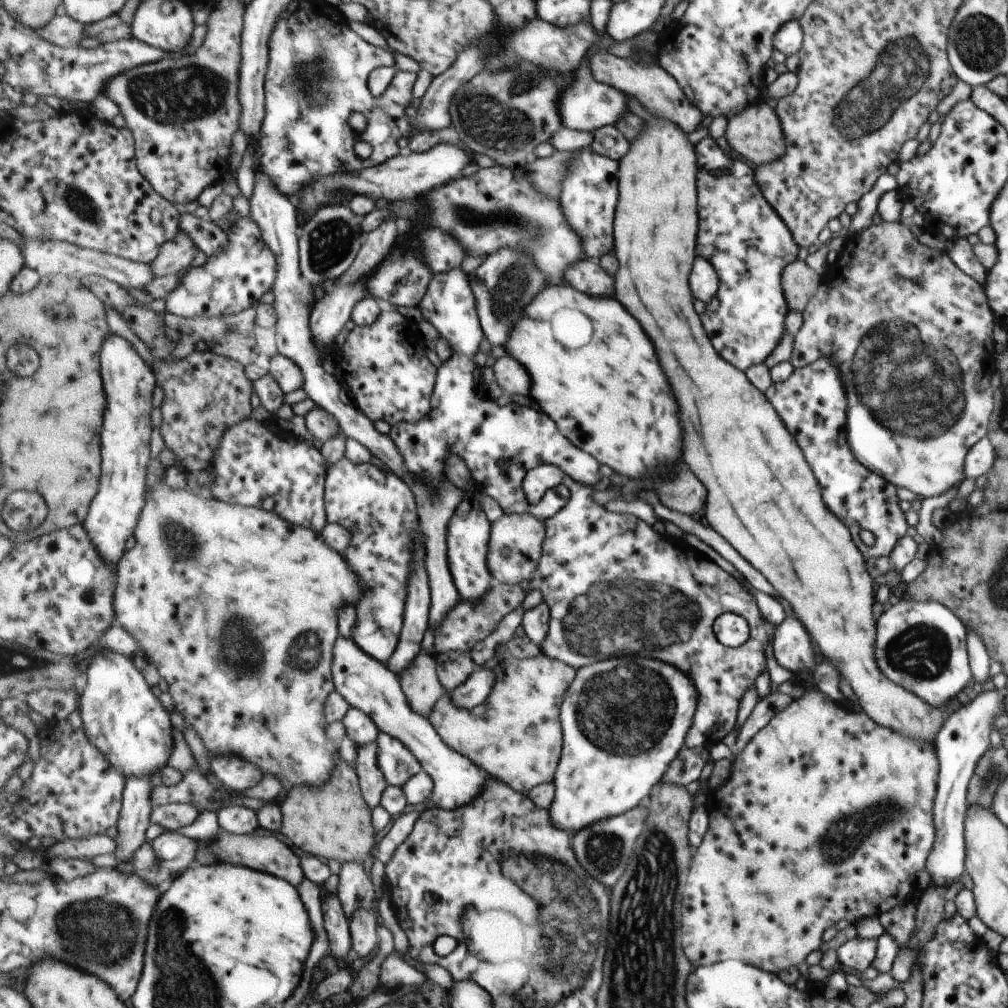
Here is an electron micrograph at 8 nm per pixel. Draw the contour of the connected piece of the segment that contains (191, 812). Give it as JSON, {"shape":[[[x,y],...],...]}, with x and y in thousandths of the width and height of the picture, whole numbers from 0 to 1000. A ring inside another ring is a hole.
{"shape":[[[174,797],[152,802],[151,816],[177,824],[189,819],[197,811],[198,805],[189,797]]]}

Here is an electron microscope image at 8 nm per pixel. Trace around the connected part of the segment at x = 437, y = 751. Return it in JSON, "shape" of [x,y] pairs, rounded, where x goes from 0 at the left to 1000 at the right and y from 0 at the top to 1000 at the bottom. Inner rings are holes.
{"shape":[[[336,630],[331,641],[329,666],[333,685],[346,695],[346,698],[365,708],[378,726],[390,729],[402,737],[402,740],[405,740],[417,754],[421,764],[430,771],[431,787],[425,799],[449,804],[464,799],[479,788],[480,780],[484,778],[485,768],[466,752],[447,742],[437,731],[433,720],[406,700],[397,671],[384,659],[366,651],[350,633]]]}

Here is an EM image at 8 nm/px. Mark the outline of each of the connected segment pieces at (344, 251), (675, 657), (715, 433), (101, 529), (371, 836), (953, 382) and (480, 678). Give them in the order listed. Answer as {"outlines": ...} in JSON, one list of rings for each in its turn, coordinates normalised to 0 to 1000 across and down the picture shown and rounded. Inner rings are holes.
{"outlines":[[[[343,199],[320,205],[309,218],[299,224],[298,265],[303,278],[309,280],[311,286],[320,284],[322,280],[334,279],[335,275],[349,265],[358,245],[365,237],[365,231],[359,227],[358,218]]],[[[537,461],[523,469],[520,485],[525,498],[535,500],[541,488],[553,484],[554,479],[561,481],[566,492],[561,503],[540,518],[540,552],[536,554],[535,563],[525,576],[528,585],[537,586],[538,596],[543,596],[547,606],[546,624],[536,639],[538,647],[564,658],[573,666],[576,662],[614,651],[654,653],[656,657],[676,661],[676,665],[680,665],[680,669],[686,673],[687,680],[691,681],[691,712],[687,712],[688,724],[683,724],[684,736],[679,736],[679,740],[715,744],[715,734],[729,718],[735,688],[747,679],[755,666],[759,666],[757,647],[766,631],[767,621],[755,611],[745,589],[730,573],[703,556],[689,556],[689,550],[682,552],[682,544],[674,544],[674,540],[668,540],[666,534],[648,528],[632,512],[600,506],[588,496],[586,483],[572,478],[558,464]],[[717,608],[729,608],[740,615],[742,632],[737,639],[720,642],[709,633],[706,617]]],[[[650,114],[648,117],[650,119],[646,119],[632,135],[632,141],[628,141],[626,151],[616,159],[616,200],[612,208],[610,248],[616,266],[612,272],[610,294],[618,304],[624,304],[624,308],[636,315],[636,323],[648,331],[652,351],[656,351],[656,363],[660,363],[660,371],[664,371],[664,379],[668,379],[668,391],[672,391],[672,403],[676,407],[676,423],[680,423],[680,450],[676,458],[701,484],[697,512],[737,556],[759,571],[759,575],[787,603],[789,611],[799,617],[799,623],[807,629],[807,637],[811,637],[811,645],[830,661],[833,673],[844,680],[852,693],[851,703],[874,721],[901,733],[924,737],[928,742],[929,728],[936,722],[939,706],[878,673],[866,657],[866,581],[843,528],[820,506],[795,445],[769,406],[757,390],[741,379],[737,369],[729,367],[707,349],[693,313],[688,310],[682,272],[689,256],[691,228],[689,155],[686,143],[670,122]]],[[[120,333],[106,334],[100,348],[101,371],[107,403],[101,427],[101,477],[83,518],[91,537],[109,561],[116,561],[125,549],[124,540],[133,532],[146,498],[146,462],[150,458],[150,409],[152,389],[158,379],[152,365],[138,353],[131,339]]],[[[335,747],[330,772],[323,779],[293,781],[277,801],[281,810],[277,826],[308,848],[334,853],[338,857],[358,856],[364,859],[372,851],[377,833],[368,815],[369,802],[359,787],[357,769],[338,748]]],[[[873,219],[872,222],[862,223],[853,231],[841,232],[838,236],[836,246],[832,252],[832,258],[825,262],[820,262],[820,269],[815,272],[816,282],[810,288],[809,294],[805,296],[801,304],[796,308],[796,321],[788,331],[786,349],[783,358],[788,366],[797,365],[805,362],[814,354],[822,354],[830,363],[833,369],[833,380],[835,381],[839,393],[839,436],[843,447],[848,456],[855,460],[860,466],[867,467],[875,471],[886,482],[895,482],[907,488],[914,495],[922,492],[932,492],[938,486],[949,483],[955,476],[955,459],[959,447],[977,431],[980,431],[979,421],[983,419],[983,389],[969,389],[969,383],[957,383],[953,391],[953,371],[957,365],[961,365],[967,373],[967,377],[981,375],[983,369],[987,369],[985,353],[985,337],[983,337],[983,325],[985,325],[985,313],[979,308],[977,294],[971,286],[971,282],[962,274],[953,270],[940,252],[930,247],[920,246],[917,242],[910,242],[908,234],[902,232],[898,222],[879,221]]],[[[474,662],[460,678],[445,688],[454,701],[467,704],[484,694],[491,680],[491,665]]]]}

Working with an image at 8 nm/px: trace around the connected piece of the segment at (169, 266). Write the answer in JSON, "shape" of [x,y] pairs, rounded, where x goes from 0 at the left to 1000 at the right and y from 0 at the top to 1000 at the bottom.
{"shape":[[[182,229],[176,230],[174,236],[162,242],[154,259],[149,261],[155,275],[178,273],[189,265],[196,244],[194,240]]]}

